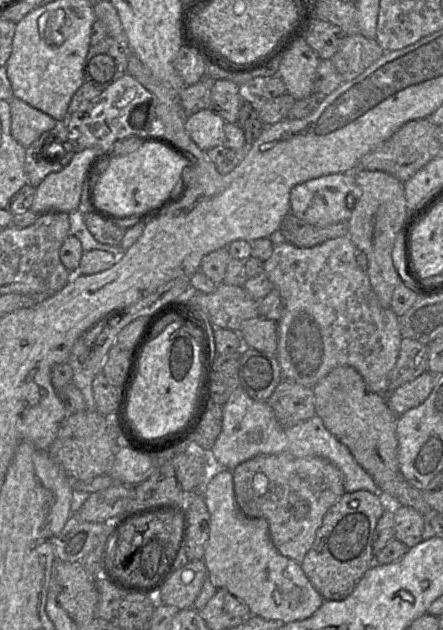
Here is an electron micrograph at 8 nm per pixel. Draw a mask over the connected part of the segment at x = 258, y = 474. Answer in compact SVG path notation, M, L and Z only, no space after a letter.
M262 454L240 463L232 475L242 512L251 518L264 518L277 550L298 563L312 547L326 512L345 493L340 470L320 457Z

